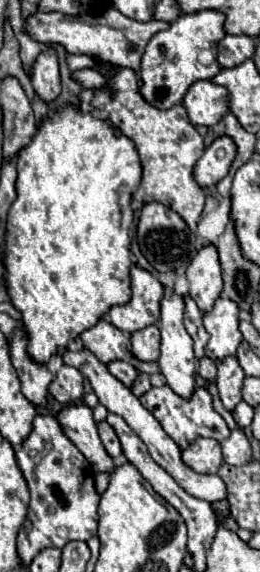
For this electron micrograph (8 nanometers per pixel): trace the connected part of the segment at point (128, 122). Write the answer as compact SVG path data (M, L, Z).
M119 68L119 74L107 82L109 90L99 90L91 100L91 106L109 112L111 124L119 128L125 136L129 136L137 146L143 164L143 180L133 198L141 204L149 202L167 204L187 222L191 232L195 232L205 206L205 190L195 182L193 168L201 158L205 146L203 138L189 122L185 106L177 104L173 108L159 110L147 104L145 98L139 94L137 76L129 68Z

